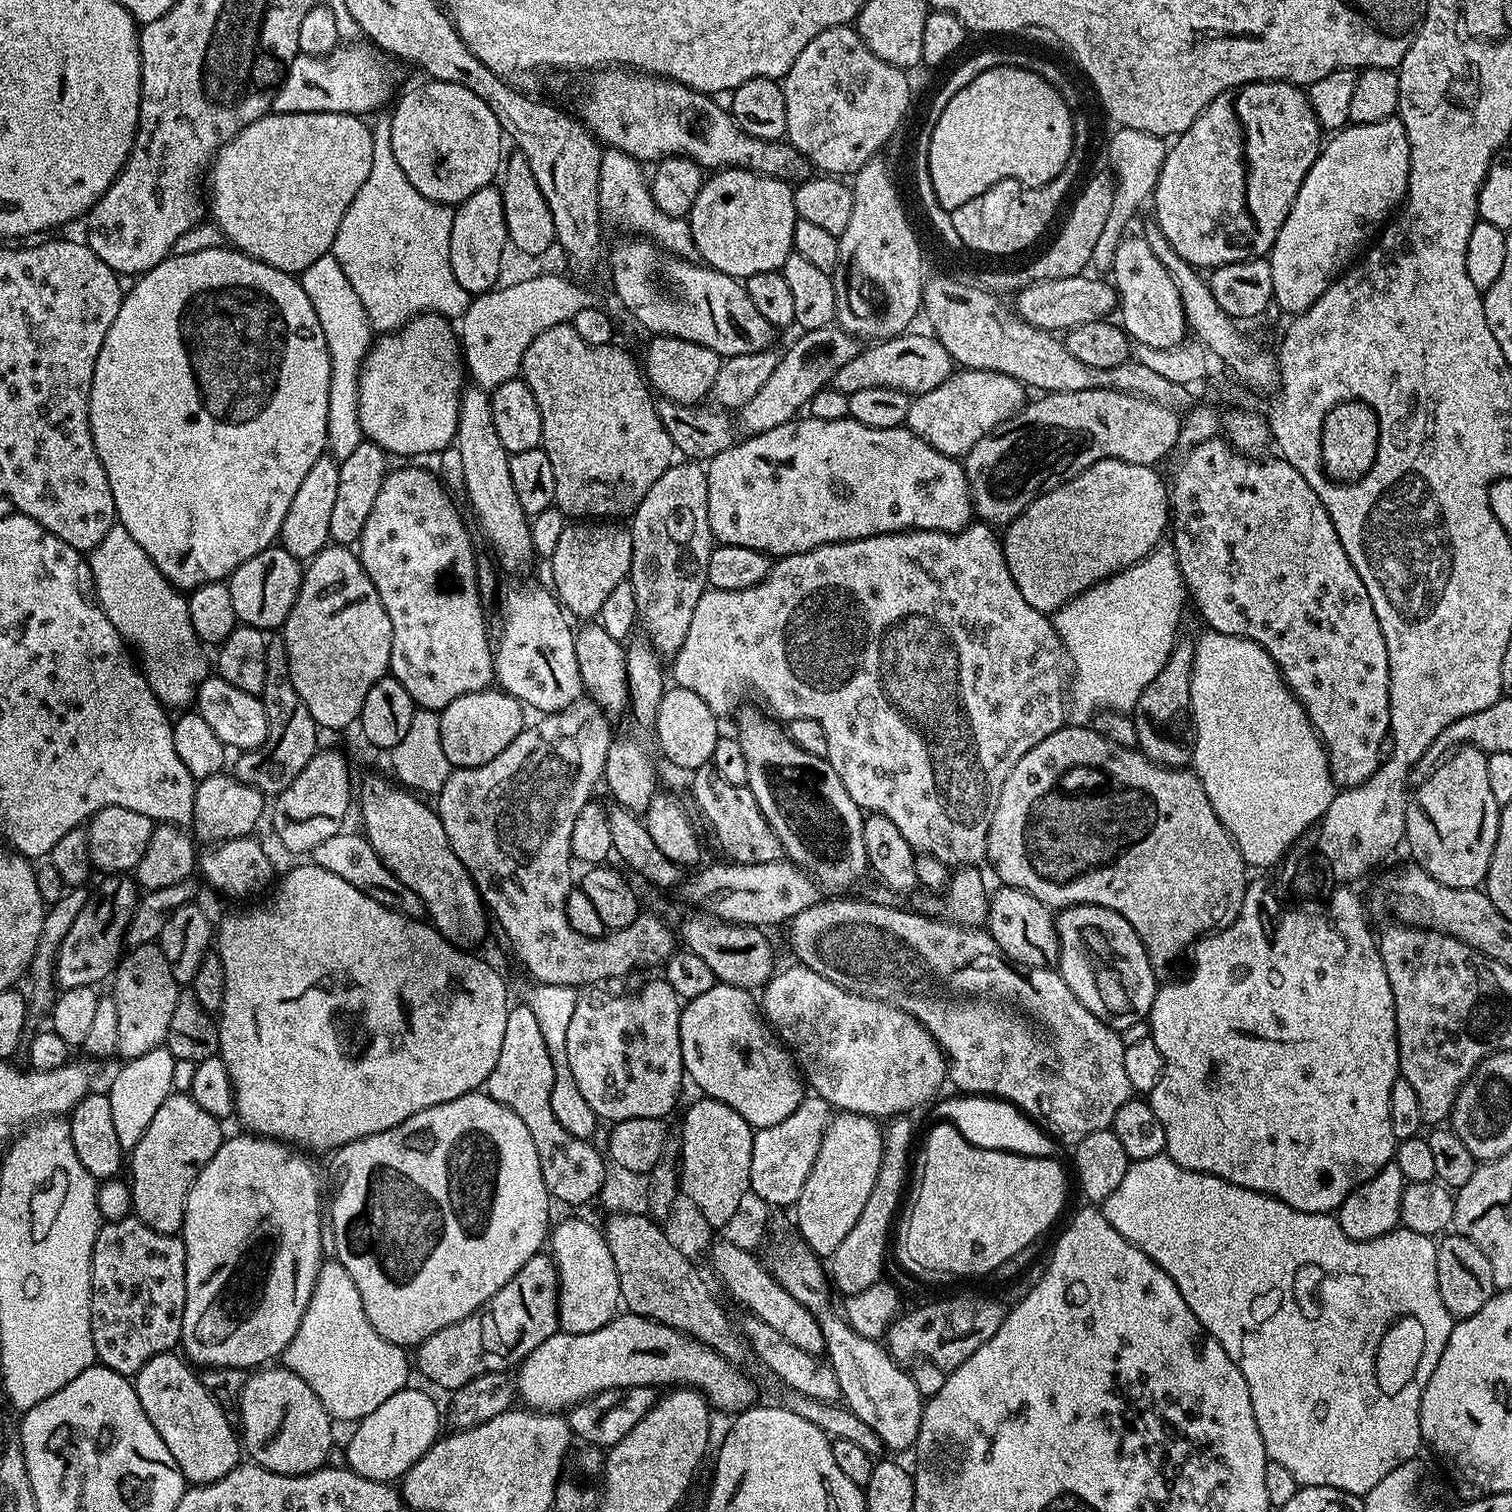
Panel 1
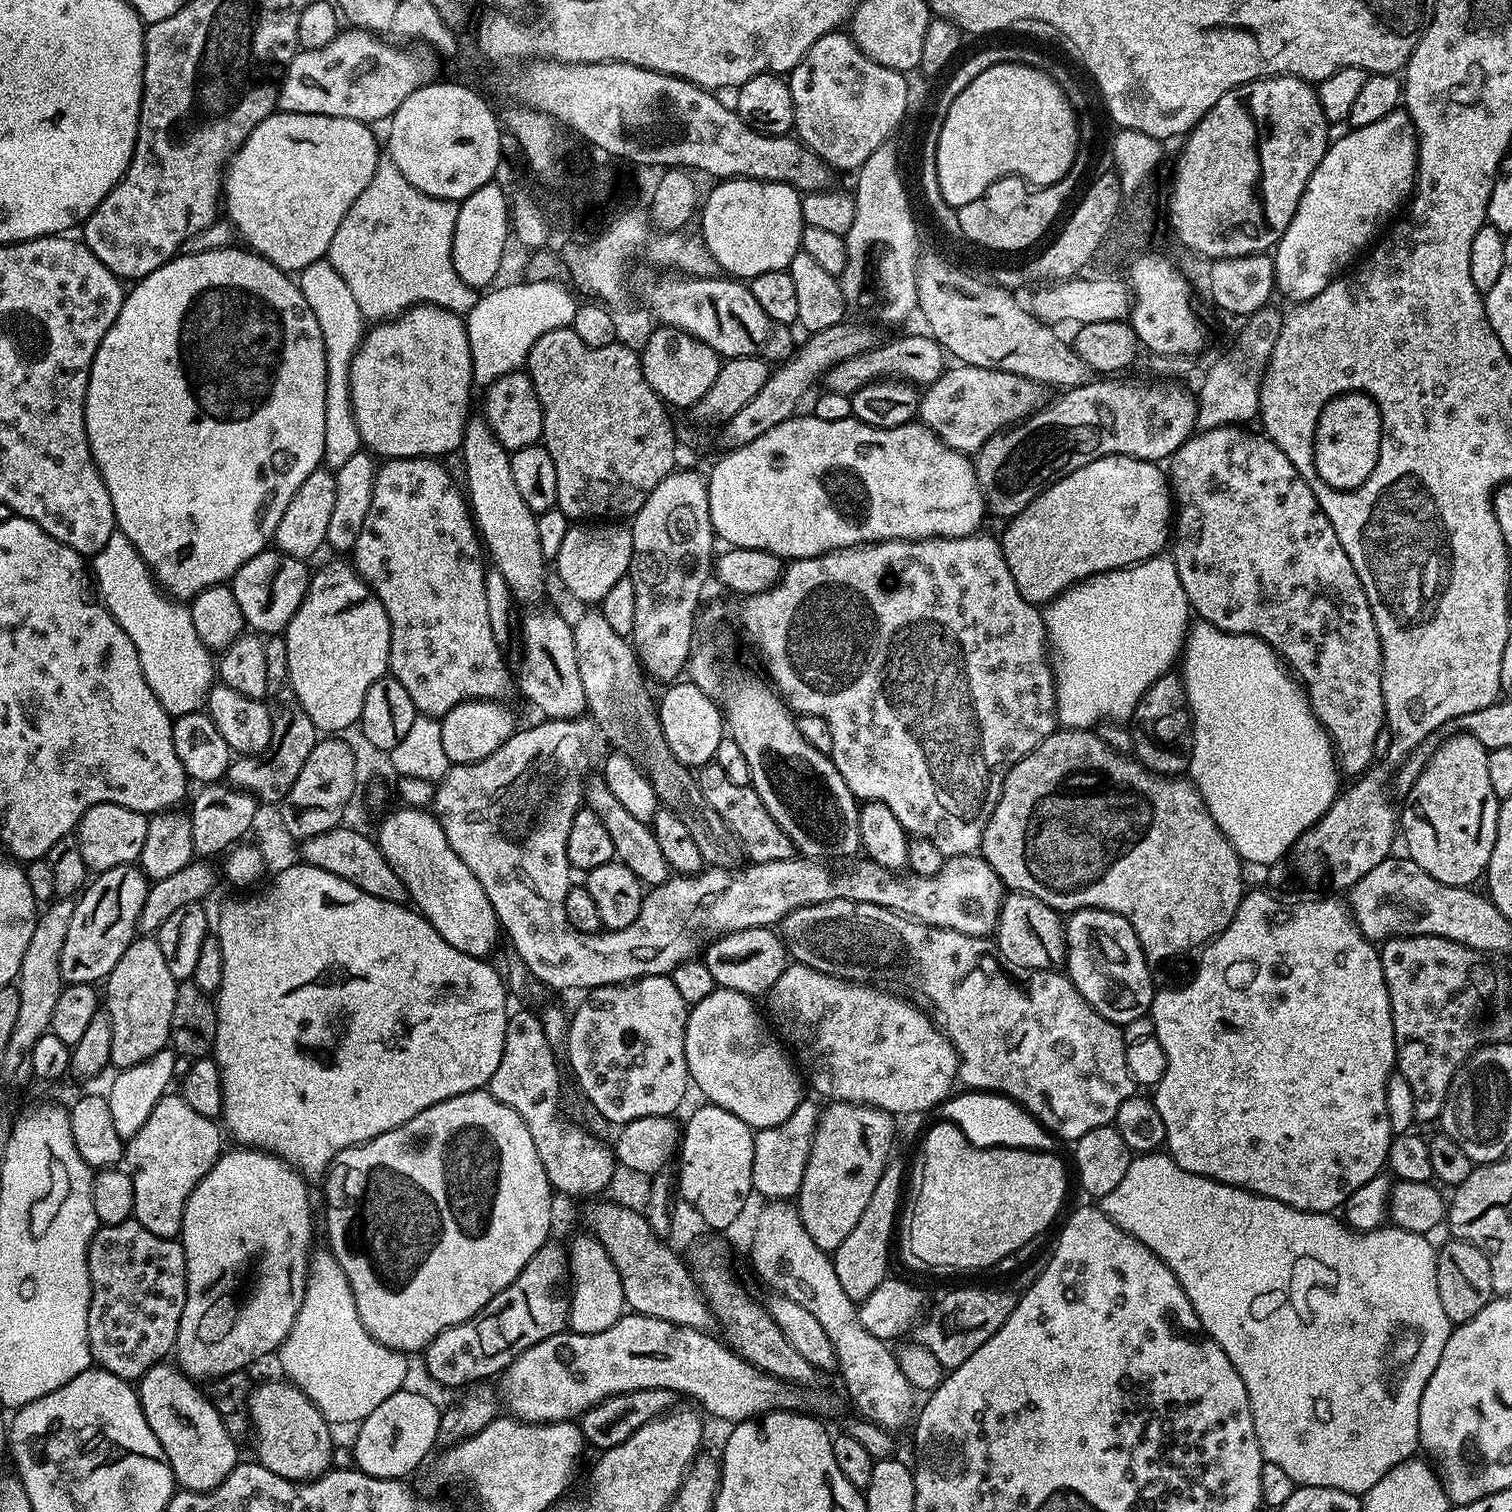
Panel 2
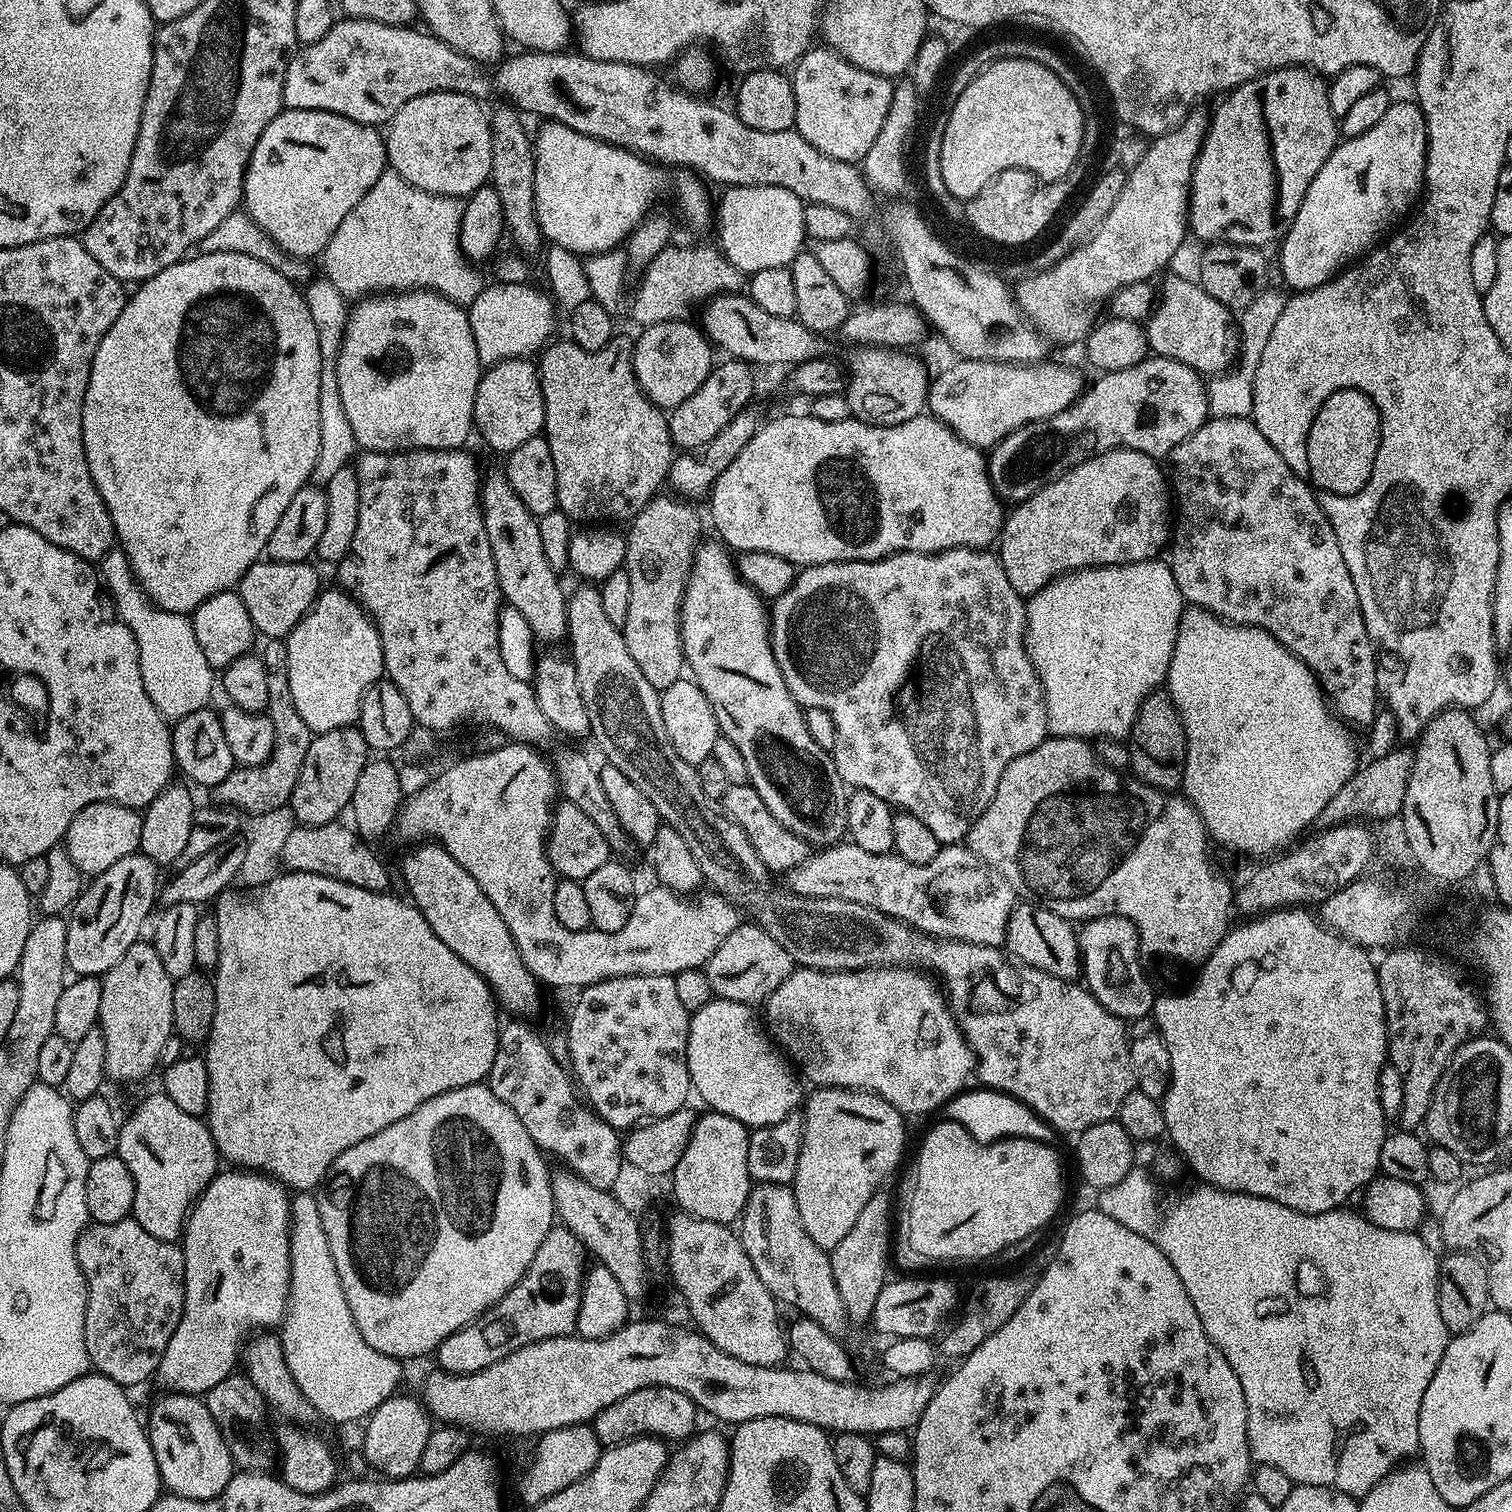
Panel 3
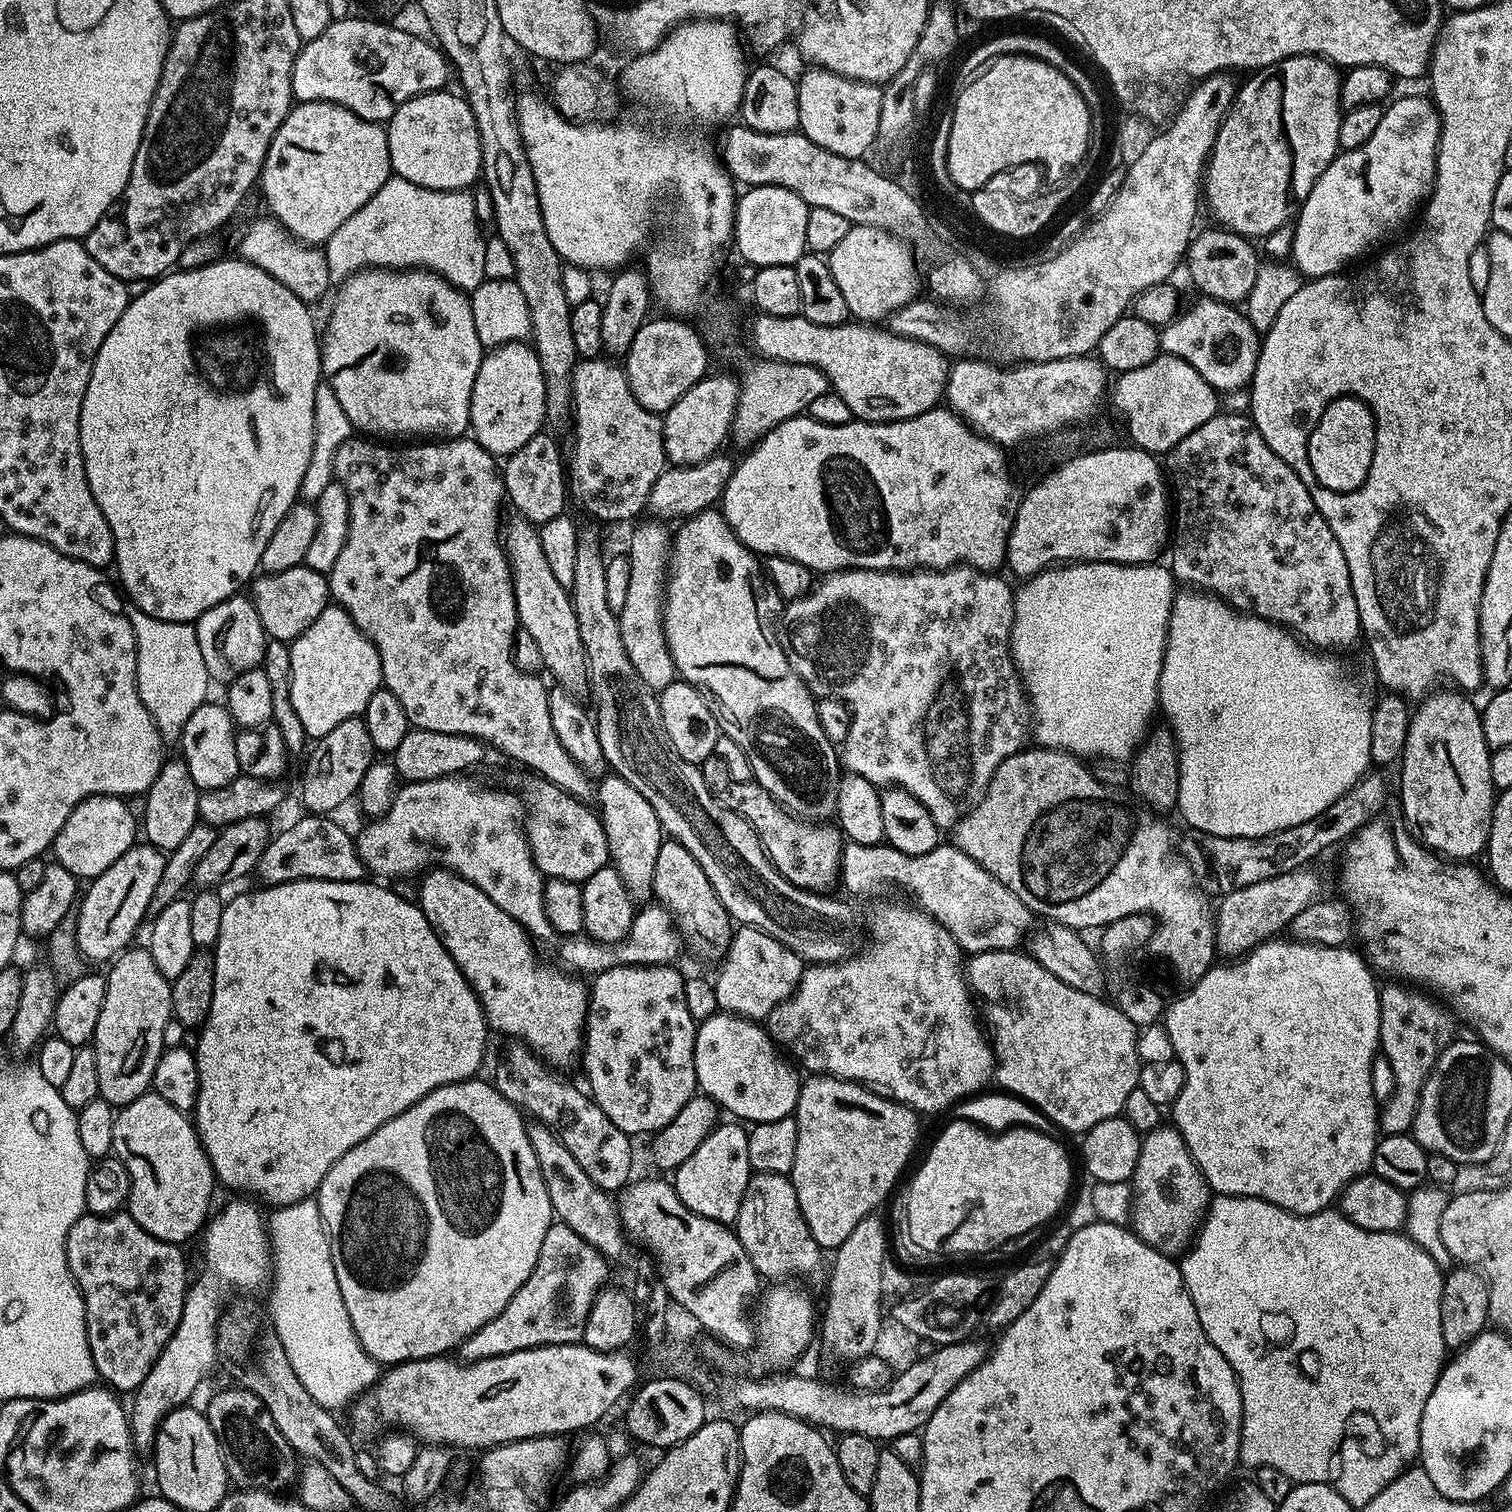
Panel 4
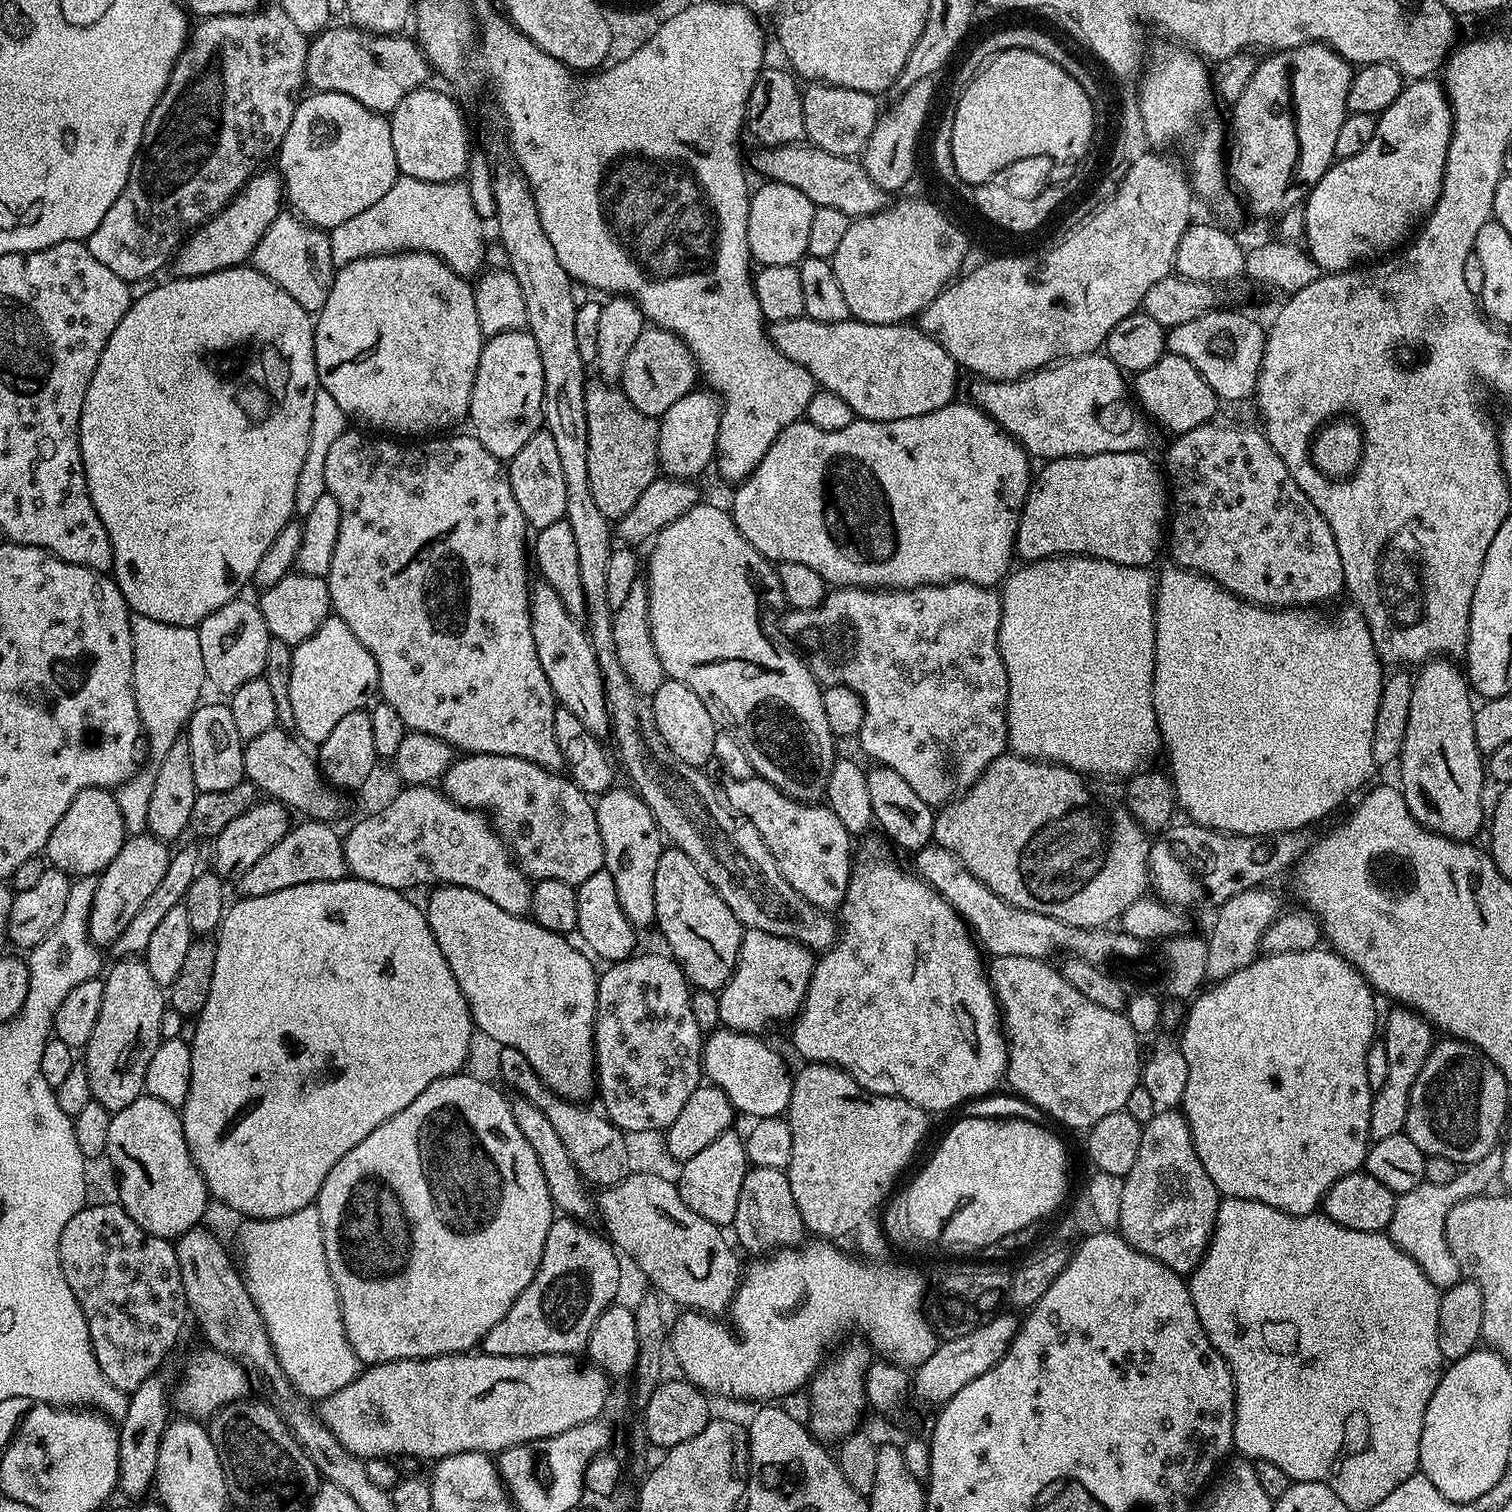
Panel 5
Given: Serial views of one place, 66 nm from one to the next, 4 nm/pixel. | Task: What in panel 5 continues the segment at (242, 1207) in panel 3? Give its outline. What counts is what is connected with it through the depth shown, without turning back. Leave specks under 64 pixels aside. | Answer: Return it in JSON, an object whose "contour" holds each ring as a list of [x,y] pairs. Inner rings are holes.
{"contour":[[[154,1374],[130,1393],[128,1408],[118,1424],[120,1434],[120,1483],[119,1491],[125,1492],[128,1498],[140,1498],[144,1491],[149,1491],[158,1466],[158,1446],[160,1436],[170,1423],[170,1384]]]}

